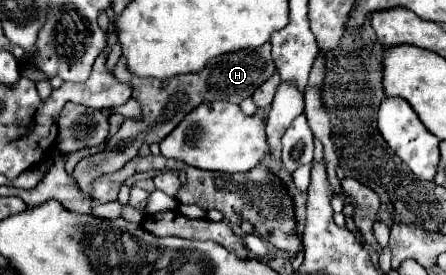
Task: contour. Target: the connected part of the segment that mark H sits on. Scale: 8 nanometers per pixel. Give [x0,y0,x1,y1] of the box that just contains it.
[73,42,275,194]

